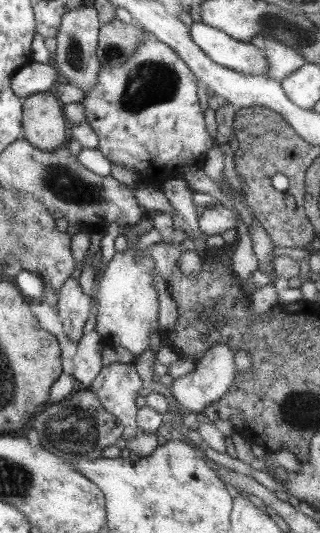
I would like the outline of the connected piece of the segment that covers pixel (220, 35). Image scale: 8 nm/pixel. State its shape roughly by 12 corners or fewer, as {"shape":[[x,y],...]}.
{"shape":[[200,22],[188,30],[212,62],[242,74],[267,74],[264,51]]}

